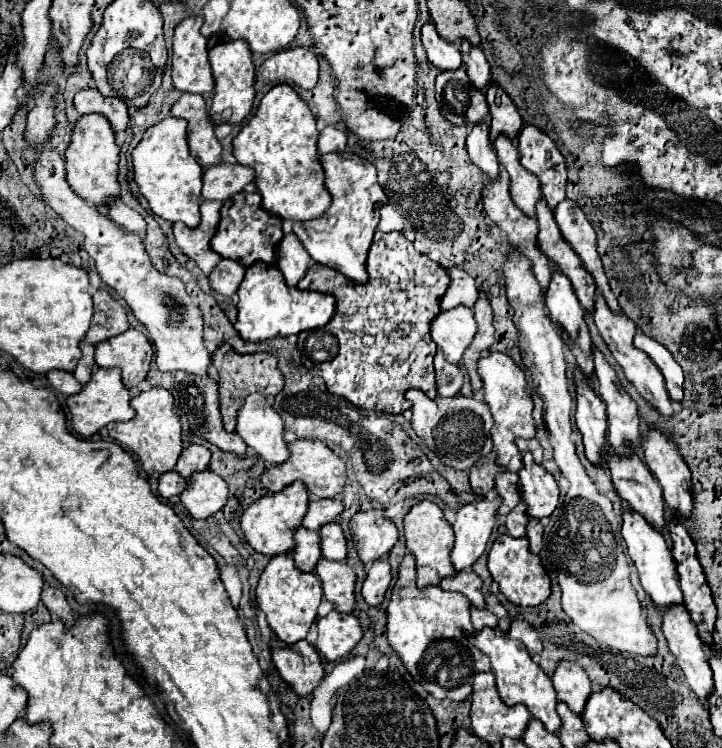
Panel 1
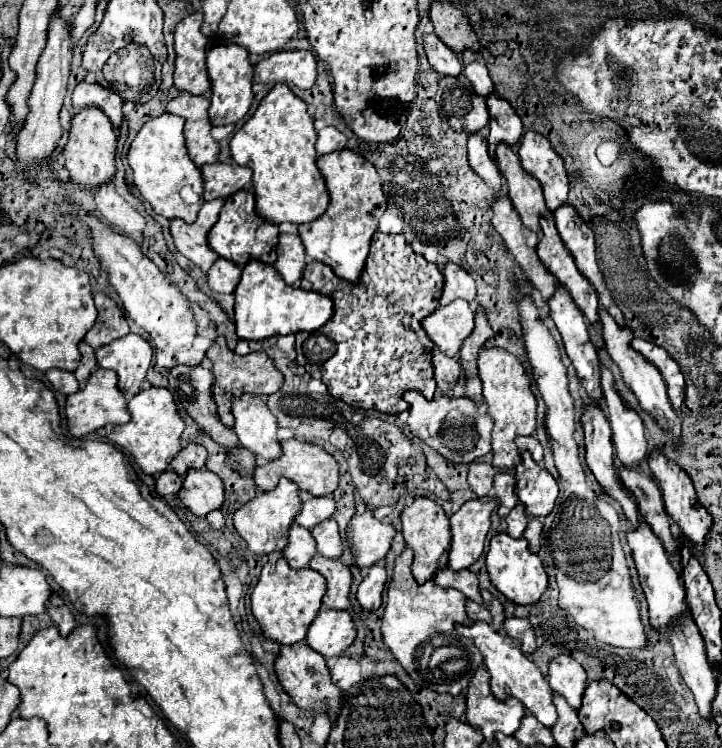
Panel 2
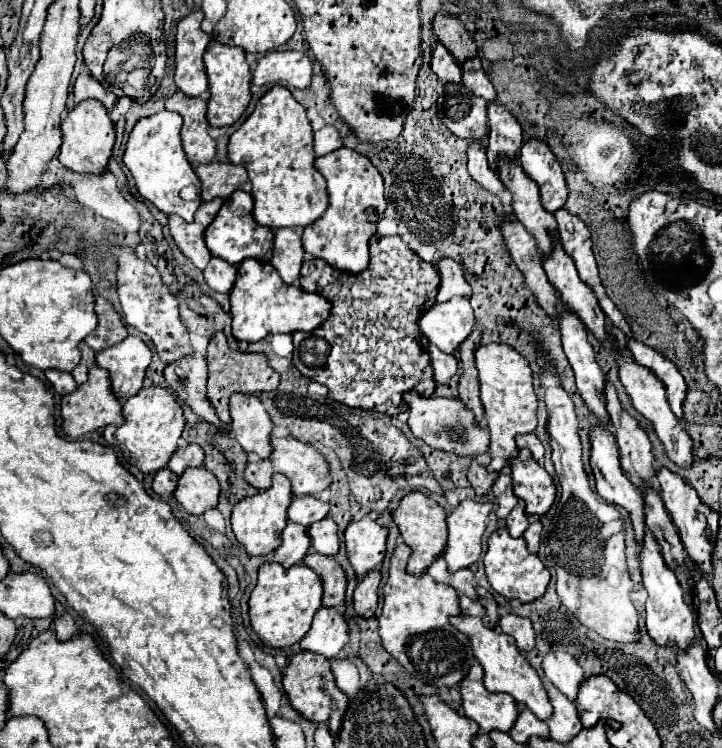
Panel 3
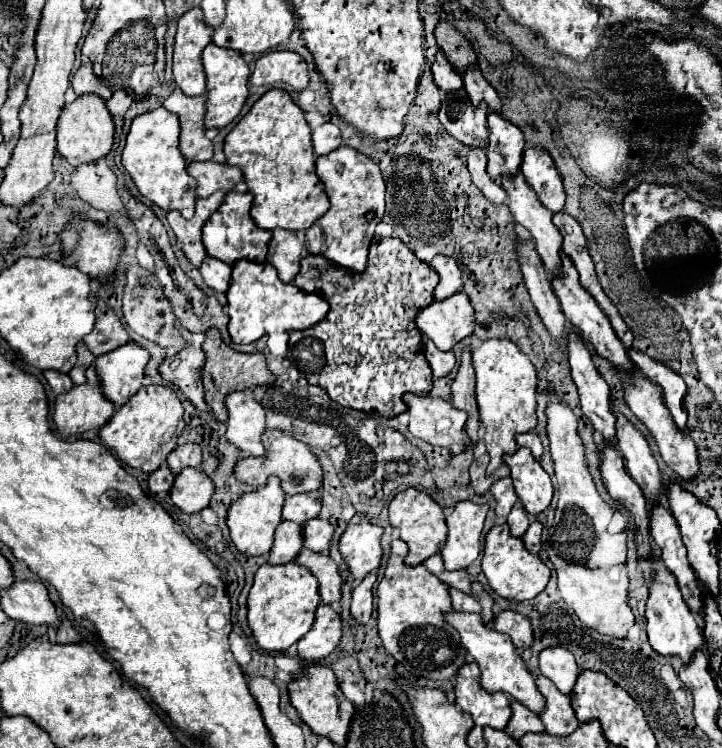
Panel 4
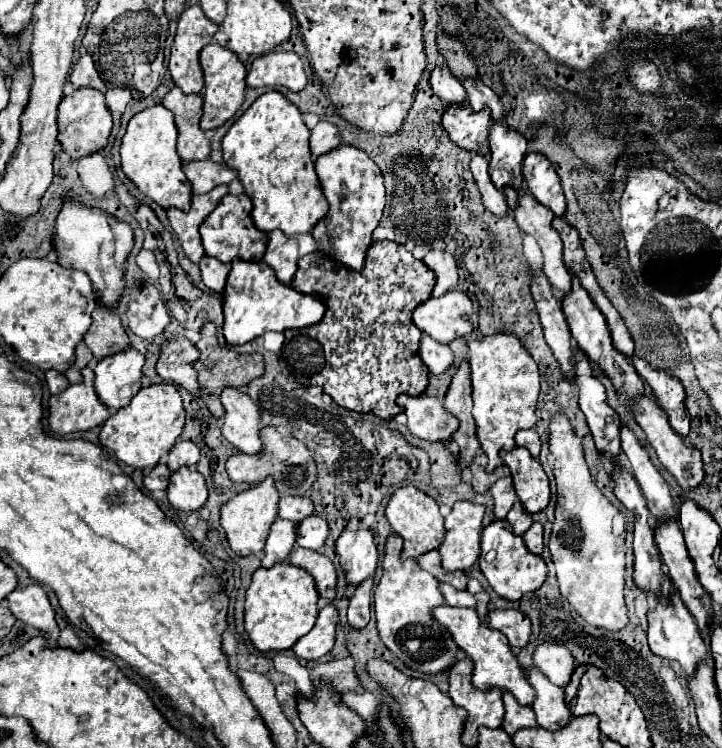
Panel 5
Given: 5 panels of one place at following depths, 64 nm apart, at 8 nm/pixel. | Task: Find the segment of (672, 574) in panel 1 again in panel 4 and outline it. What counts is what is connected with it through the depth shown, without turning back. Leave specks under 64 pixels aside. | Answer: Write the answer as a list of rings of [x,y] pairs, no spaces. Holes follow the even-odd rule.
[[[660,560],[652,562],[652,578],[650,578],[650,596],[646,602],[646,622],[648,622],[648,640],[650,646],[664,656],[680,656],[682,662],[688,662],[690,656],[702,648],[702,632],[696,622],[692,610],[684,604],[676,578],[664,568]]]

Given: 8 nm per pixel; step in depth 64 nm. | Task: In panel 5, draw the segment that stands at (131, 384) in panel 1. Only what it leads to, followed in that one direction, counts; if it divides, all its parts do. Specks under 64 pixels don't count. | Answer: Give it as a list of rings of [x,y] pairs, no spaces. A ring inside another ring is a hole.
[[[128,348],[118,352],[116,356],[108,356],[100,360],[94,368],[96,374],[96,392],[100,400],[114,412],[130,404],[134,394],[142,388],[142,366],[144,354],[136,348]]]

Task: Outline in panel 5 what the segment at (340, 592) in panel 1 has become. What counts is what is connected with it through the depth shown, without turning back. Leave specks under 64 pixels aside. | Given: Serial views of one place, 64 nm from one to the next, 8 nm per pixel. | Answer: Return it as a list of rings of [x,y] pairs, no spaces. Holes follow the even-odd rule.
[[[296,548],[290,554],[288,562],[308,570],[316,580],[318,594],[326,600],[334,600],[334,596],[336,596],[336,568],[334,568],[330,558],[326,558],[320,552],[314,552],[314,550]]]

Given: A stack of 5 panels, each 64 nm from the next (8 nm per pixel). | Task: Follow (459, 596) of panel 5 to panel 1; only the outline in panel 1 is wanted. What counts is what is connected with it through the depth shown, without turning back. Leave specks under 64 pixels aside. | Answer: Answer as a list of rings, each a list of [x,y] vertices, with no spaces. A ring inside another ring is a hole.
[[[472,608],[472,624],[474,628],[480,632],[480,628],[484,628],[478,636],[472,636],[472,644],[476,648],[480,648],[480,652],[484,652],[490,662],[492,662],[492,672],[496,676],[496,686],[500,692],[500,698],[508,704],[508,706],[516,706],[516,704],[524,704],[528,706],[530,714],[540,720],[548,732],[558,732],[560,730],[560,716],[556,712],[556,690],[552,686],[550,676],[532,660],[532,656],[528,654],[528,650],[524,648],[524,644],[520,644],[520,640],[512,640],[508,636],[502,636],[500,632],[492,630],[498,626],[498,618],[488,612],[488,610],[478,610]]]

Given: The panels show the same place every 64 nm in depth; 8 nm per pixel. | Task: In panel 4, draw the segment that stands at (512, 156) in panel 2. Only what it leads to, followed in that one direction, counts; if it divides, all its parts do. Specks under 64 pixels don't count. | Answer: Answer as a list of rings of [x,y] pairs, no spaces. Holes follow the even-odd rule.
[[[518,172],[516,176],[504,176],[504,178],[502,178],[502,188],[504,188],[506,194],[510,196],[508,208],[510,208],[512,216],[514,216],[514,220],[516,220],[518,224],[522,224],[522,226],[532,234],[532,238],[534,238],[534,242],[536,242],[536,252],[540,254],[540,258],[542,258],[546,270],[548,270],[550,274],[558,274],[558,270],[560,270],[560,256],[558,256],[558,252],[560,252],[560,248],[562,248],[562,236],[560,236],[560,230],[558,230],[558,228],[554,226],[554,222],[552,222],[552,212],[542,206],[542,202],[538,200],[534,188],[532,188],[530,184],[526,184],[522,172]]]

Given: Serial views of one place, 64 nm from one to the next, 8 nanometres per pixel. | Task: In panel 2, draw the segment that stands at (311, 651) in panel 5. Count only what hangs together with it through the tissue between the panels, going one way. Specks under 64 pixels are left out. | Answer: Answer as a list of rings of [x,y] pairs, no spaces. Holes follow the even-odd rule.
[[[326,610],[312,622],[306,642],[324,658],[344,654],[344,650],[356,640],[356,626],[352,616],[344,610]]]

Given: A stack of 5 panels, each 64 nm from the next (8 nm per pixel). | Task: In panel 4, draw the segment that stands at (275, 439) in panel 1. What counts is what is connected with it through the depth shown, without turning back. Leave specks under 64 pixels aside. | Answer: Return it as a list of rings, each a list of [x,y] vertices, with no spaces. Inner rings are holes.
[[[252,390],[228,394],[226,406],[230,412],[226,422],[226,438],[246,454],[264,456],[260,436],[266,430],[266,412],[262,404],[254,400]]]

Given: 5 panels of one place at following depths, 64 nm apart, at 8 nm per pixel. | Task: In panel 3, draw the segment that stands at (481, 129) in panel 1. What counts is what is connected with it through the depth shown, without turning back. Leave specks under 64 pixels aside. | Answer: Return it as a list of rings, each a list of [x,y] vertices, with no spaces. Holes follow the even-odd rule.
[[[482,140],[472,142],[468,146],[468,172],[470,172],[470,176],[478,184],[482,184],[492,194],[498,194],[504,188],[504,184],[500,182],[498,174],[492,172],[492,168],[488,166],[488,160],[486,160],[486,144]]]

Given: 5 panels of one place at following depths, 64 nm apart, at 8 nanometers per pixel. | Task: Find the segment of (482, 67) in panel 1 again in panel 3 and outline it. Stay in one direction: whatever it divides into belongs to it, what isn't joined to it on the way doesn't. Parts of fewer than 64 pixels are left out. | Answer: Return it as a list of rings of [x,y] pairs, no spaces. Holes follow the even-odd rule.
[[[478,56],[474,58],[468,58],[464,64],[462,64],[462,82],[480,98],[486,98],[488,102],[494,102],[496,100],[496,90],[492,86],[492,82],[488,80],[484,68],[482,68],[482,62]]]

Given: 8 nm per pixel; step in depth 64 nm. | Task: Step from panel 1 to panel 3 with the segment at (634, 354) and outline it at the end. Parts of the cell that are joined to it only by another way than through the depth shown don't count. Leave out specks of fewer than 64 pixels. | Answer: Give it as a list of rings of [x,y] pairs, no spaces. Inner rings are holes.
[[[610,326],[610,328],[612,328],[612,336],[616,336],[616,348],[620,348],[620,356],[616,356],[616,360],[618,360],[618,370],[620,370],[620,380],[622,380],[622,384],[624,384],[628,396],[632,398],[634,408],[636,408],[642,416],[646,416],[646,418],[652,422],[652,426],[654,426],[658,438],[662,440],[662,444],[664,444],[664,448],[666,448],[666,456],[668,456],[672,462],[676,462],[678,466],[684,466],[684,468],[690,466],[690,464],[692,464],[692,440],[690,440],[690,436],[686,434],[682,420],[678,420],[678,418],[674,416],[674,412],[670,410],[668,400],[666,400],[666,388],[664,388],[664,384],[652,374],[652,370],[646,370],[644,366],[636,364],[636,360],[632,360],[632,354],[630,354],[628,348],[626,348],[628,338],[624,336],[624,332],[620,332],[620,330],[614,328],[614,326]]]

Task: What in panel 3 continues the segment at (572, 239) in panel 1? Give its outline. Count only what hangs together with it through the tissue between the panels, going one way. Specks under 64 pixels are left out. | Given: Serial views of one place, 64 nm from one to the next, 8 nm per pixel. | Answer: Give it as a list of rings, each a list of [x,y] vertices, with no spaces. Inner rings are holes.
[[[560,208],[554,212],[556,222],[558,222],[558,234],[560,234],[560,242],[564,246],[564,250],[574,258],[576,268],[580,278],[594,290],[600,308],[604,310],[604,314],[608,316],[608,320],[620,328],[622,332],[626,332],[626,336],[630,338],[630,326],[624,320],[622,312],[614,306],[614,302],[608,298],[600,276],[598,276],[598,268],[596,268],[596,260],[592,254],[592,240],[590,240],[590,232],[588,226],[574,214],[570,214],[566,208]]]

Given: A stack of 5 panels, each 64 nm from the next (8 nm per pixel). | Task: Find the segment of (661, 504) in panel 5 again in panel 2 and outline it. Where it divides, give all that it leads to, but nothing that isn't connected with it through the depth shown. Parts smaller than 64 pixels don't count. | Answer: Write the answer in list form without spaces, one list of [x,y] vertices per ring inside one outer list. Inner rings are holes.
[[[600,366],[600,386],[604,404],[608,408],[608,422],[612,428],[612,444],[622,466],[638,468],[648,458],[648,442],[644,424],[634,408],[630,408],[614,388],[614,376],[606,366]]]

